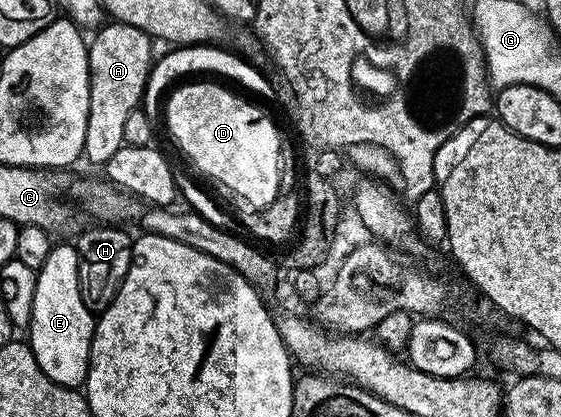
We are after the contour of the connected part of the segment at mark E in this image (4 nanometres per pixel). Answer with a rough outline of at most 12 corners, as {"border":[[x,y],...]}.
{"border":[[76,246],[37,272],[27,342],[39,369],[80,388],[95,315],[83,305]]}

